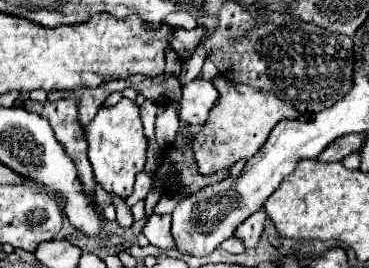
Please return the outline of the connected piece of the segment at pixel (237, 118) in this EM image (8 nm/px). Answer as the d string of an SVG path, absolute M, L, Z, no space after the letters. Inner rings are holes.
M218 77L214 85L218 93L222 93L222 101L210 111L210 121L202 125L202 131L196 133L196 139L192 141L192 153L202 175L230 169L240 159L248 161L266 143L266 137L272 133L278 121L282 121L286 115L298 115L292 105L286 105L284 101L274 97L274 93L234 83L226 77Z

